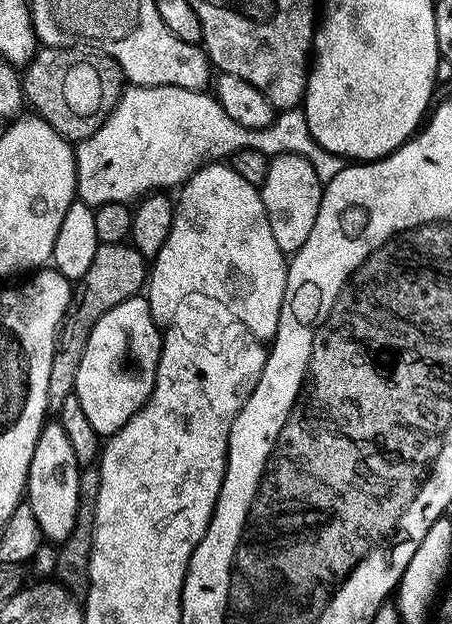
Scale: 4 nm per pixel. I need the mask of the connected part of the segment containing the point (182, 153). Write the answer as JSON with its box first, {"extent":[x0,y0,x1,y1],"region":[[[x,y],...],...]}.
{"extent":[75,85,292,208],"region":[[[130,85],[119,97],[118,104],[108,111],[103,124],[89,138],[80,141],[75,151],[76,195],[92,208],[108,203],[130,203],[139,190],[165,190],[167,186],[182,185],[187,177],[207,157],[229,158],[241,150],[255,150],[264,157],[282,156],[292,151],[291,122],[287,118],[274,117],[267,127],[249,128],[233,122],[212,95],[203,96],[200,91],[183,87],[141,87]]]}

